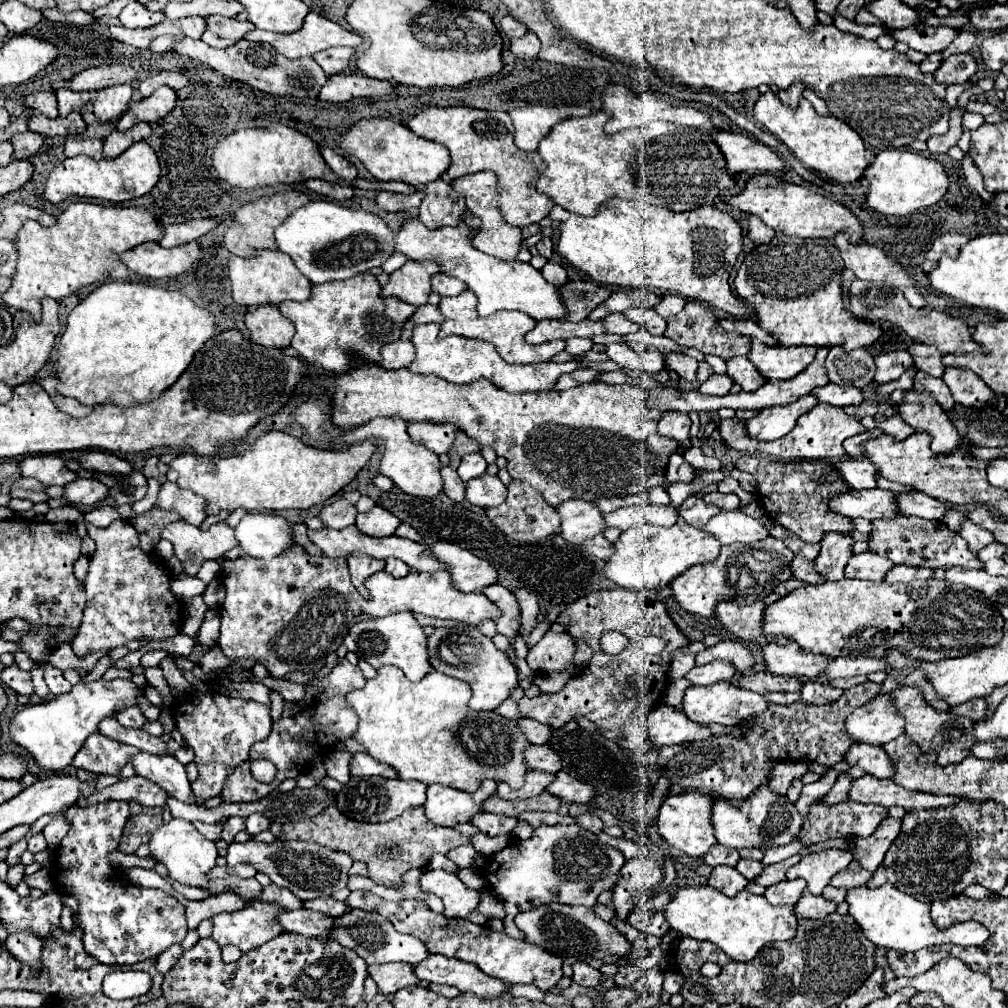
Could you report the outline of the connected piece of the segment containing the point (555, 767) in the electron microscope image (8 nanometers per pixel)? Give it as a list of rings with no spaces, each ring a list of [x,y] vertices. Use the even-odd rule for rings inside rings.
[[[530,746],[524,750],[524,762],[530,770],[542,770],[556,774],[560,770],[560,758],[548,746]]]

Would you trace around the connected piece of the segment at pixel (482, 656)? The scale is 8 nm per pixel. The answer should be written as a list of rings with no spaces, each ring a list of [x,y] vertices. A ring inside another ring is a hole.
[[[436,628],[434,634],[428,636],[428,656],[430,666],[436,672],[460,678],[472,688],[472,698],[468,702],[472,710],[494,710],[508,698],[512,688],[518,684],[518,672],[508,660],[508,656],[478,630]]]

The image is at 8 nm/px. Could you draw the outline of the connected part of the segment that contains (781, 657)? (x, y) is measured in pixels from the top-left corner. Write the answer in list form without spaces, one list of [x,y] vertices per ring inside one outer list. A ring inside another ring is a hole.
[[[796,642],[780,644],[766,644],[762,648],[764,672],[776,676],[796,676],[802,680],[810,680],[820,676],[820,668],[824,668],[824,654],[804,652]]]

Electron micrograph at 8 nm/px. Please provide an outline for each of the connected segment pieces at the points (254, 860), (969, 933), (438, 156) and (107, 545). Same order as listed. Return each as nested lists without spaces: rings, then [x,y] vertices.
[[[256,840],[248,842],[232,842],[228,846],[226,866],[234,868],[238,864],[252,864],[258,872],[270,876],[276,886],[288,888],[300,900],[312,900],[318,896],[332,896],[336,890],[348,884],[348,870],[352,866],[352,858],[344,852],[332,852],[328,848],[320,848],[318,844],[308,842],[272,842],[262,844]]]
[[[882,884],[880,888],[852,888],[846,894],[848,902],[848,914],[860,924],[864,936],[880,946],[880,948],[892,948],[900,952],[916,952],[922,948],[932,948],[940,944],[958,944],[958,946],[982,946],[984,940],[988,940],[988,930],[982,924],[976,922],[960,922],[952,928],[938,930],[932,924],[930,918],[930,904],[924,904],[904,892],[896,892],[892,884]]]
[[[388,118],[360,120],[340,136],[340,148],[356,156],[376,180],[402,180],[416,188],[440,178],[448,168],[448,150],[416,136],[410,128]]]
[[[116,520],[108,528],[96,528],[90,522],[86,524],[88,536],[96,542],[96,552],[90,558],[90,570],[84,580],[86,588],[86,608],[84,608],[84,618],[78,628],[76,638],[72,640],[72,650],[74,654],[84,660],[90,654],[98,650],[112,650],[118,646],[124,646],[128,640],[134,638],[150,638],[150,640],[164,640],[174,634],[178,634],[178,622],[182,620],[182,602],[174,598],[174,594],[168,588],[168,578],[170,572],[168,568],[156,564],[148,554],[144,554],[138,546],[138,532],[126,522],[126,520]]]

